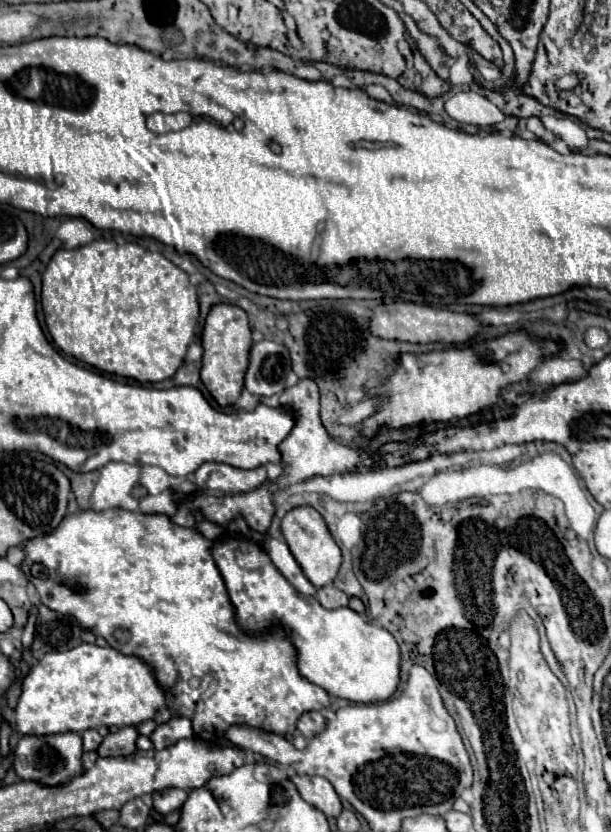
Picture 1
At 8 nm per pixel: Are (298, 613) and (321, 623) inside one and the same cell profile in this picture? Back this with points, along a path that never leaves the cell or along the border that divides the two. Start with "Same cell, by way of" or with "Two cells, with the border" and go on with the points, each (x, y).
Same cell, by way of (306, 626)

